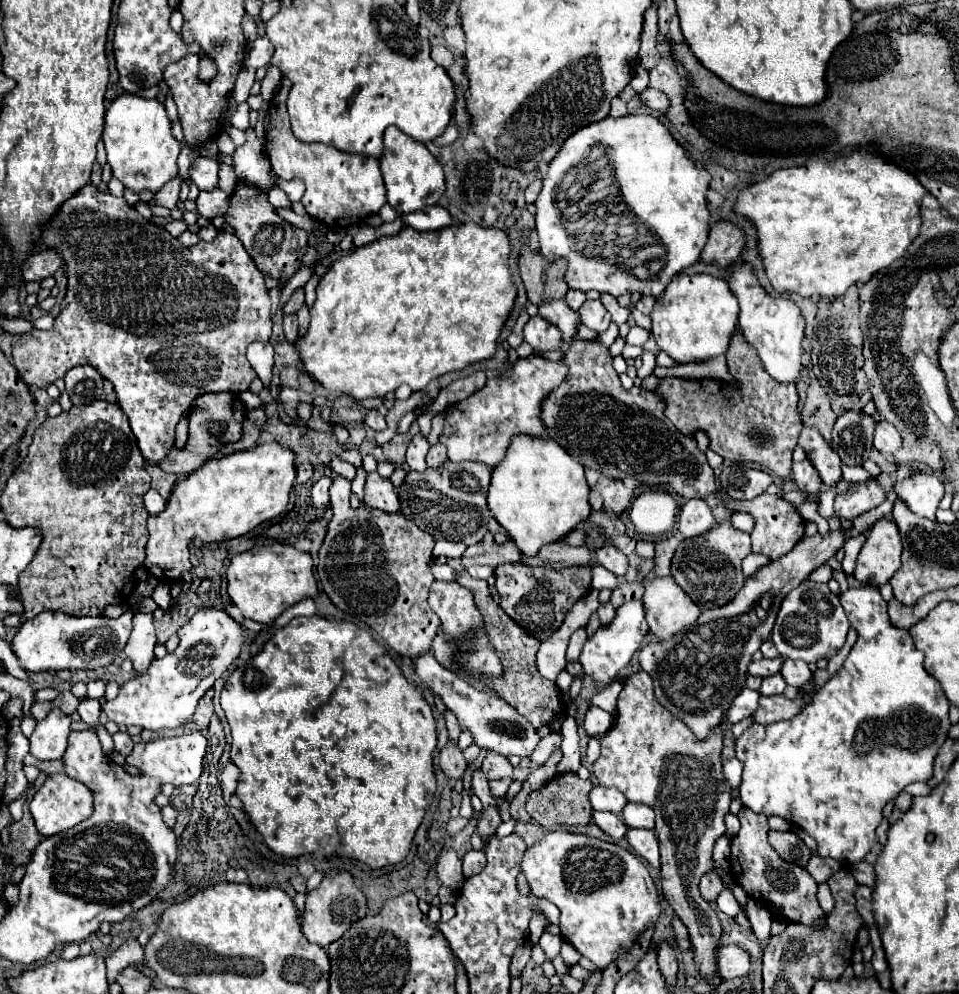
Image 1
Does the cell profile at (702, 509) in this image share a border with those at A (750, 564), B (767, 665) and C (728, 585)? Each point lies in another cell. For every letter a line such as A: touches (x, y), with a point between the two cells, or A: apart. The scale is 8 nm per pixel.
A: apart
B: apart
C: touches (701, 533)

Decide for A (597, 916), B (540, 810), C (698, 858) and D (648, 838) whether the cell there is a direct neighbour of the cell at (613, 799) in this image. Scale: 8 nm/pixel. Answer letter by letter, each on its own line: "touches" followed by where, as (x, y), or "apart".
A: apart
B: touches (589, 797)
C: touches (615, 788)
D: apart

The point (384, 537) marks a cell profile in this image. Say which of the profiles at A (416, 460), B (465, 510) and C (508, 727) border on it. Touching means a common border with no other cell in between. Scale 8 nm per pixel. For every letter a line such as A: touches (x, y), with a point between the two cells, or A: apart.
A: apart
B: touches (417, 525)
C: touches (421, 654)

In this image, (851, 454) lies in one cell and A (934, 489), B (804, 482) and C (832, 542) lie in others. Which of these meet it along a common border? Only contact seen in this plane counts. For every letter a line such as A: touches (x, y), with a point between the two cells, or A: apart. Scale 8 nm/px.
A: apart
B: apart
C: apart

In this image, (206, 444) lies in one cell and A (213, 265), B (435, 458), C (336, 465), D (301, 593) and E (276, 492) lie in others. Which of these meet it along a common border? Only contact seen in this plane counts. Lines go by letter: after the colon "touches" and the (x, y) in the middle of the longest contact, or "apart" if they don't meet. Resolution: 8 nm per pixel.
A: touches (166, 454)
B: apart
C: apart
D: apart
E: touches (200, 466)

